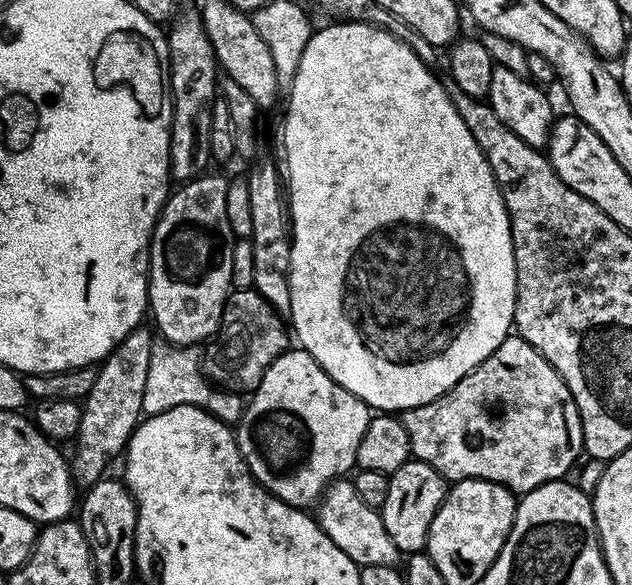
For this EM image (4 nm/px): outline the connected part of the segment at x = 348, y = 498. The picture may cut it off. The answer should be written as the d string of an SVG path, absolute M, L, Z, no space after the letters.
M351 479L334 480L325 488L322 499L315 505L314 519L326 538L330 538L330 542L334 542L334 546L338 546L338 550L342 550L342 554L350 557L355 564L396 564L401 559L402 553L396 549L394 542L390 542L390 534L386 534L379 511L362 502Z

